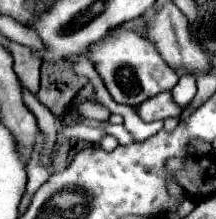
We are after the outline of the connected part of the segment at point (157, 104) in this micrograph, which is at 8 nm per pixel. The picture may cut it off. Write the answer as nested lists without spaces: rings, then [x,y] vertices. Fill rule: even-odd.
[[[162,92],[160,96],[152,96],[148,98],[144,104],[140,104],[138,114],[144,122],[152,122],[152,120],[166,120],[170,116],[180,116],[182,108],[174,102],[172,92]]]

